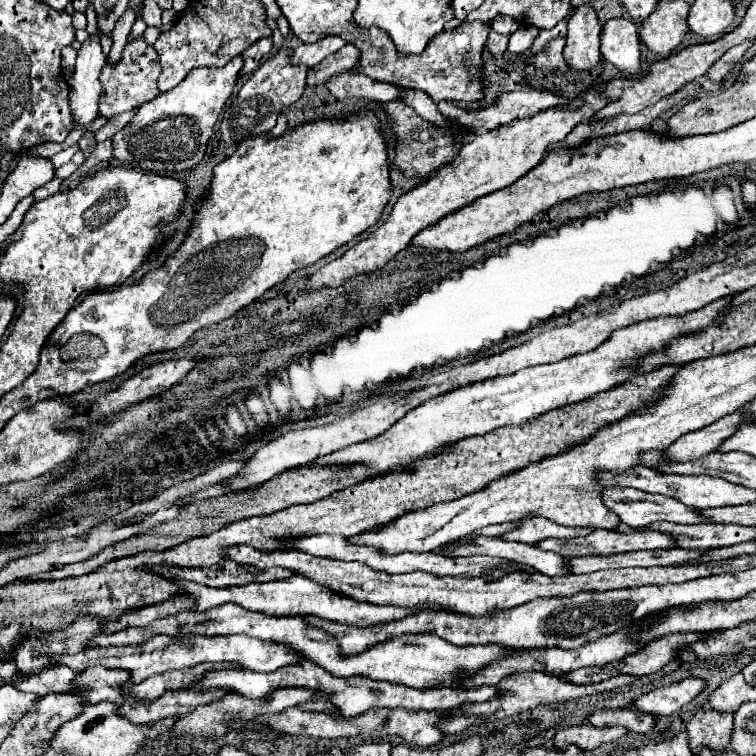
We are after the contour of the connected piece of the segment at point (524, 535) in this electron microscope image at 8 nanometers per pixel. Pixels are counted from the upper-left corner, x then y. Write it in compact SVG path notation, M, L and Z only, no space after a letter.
M536 516L536 518L526 520L516 530L504 534L504 538L506 540L518 540L518 542L524 542L524 544L538 544L546 538L562 538L562 540L582 538L584 534L590 534L590 532L592 532L592 528L566 528L566 526L560 526L560 524L554 524L548 518Z

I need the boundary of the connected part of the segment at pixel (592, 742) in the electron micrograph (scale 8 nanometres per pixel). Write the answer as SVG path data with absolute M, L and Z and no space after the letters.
M582 724L582 726L572 726L566 730L566 740L570 744L580 746L582 750L594 750L602 744L614 742L626 734L624 728L596 728L592 724Z

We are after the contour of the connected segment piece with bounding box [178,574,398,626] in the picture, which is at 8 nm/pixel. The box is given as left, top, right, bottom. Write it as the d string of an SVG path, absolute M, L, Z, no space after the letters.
M290 576L286 580L272 580L272 582L250 582L246 586L226 586L226 588L210 588L210 586L200 586L196 582L178 582L180 592L194 594L196 598L196 608L194 610L208 610L212 606L220 606L226 602L240 604L246 610L270 614L270 616L304 616L304 614L314 614L324 620L332 622L344 622L344 624L354 624L354 626L372 626L380 622L390 622L398 616L396 606L376 606L368 602L356 602L340 592L334 592L326 586L320 586L308 578L302 576Z

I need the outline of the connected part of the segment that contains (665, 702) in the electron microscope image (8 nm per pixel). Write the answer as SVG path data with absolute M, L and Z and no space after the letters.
M686 678L670 686L662 686L648 694L642 694L640 698L634 700L634 706L646 714L670 716L678 712L682 706L686 706L690 700L694 700L698 694L702 694L704 688L706 688L704 680Z

